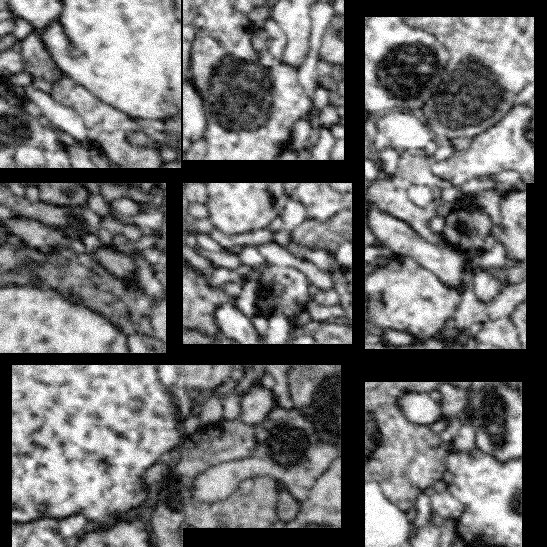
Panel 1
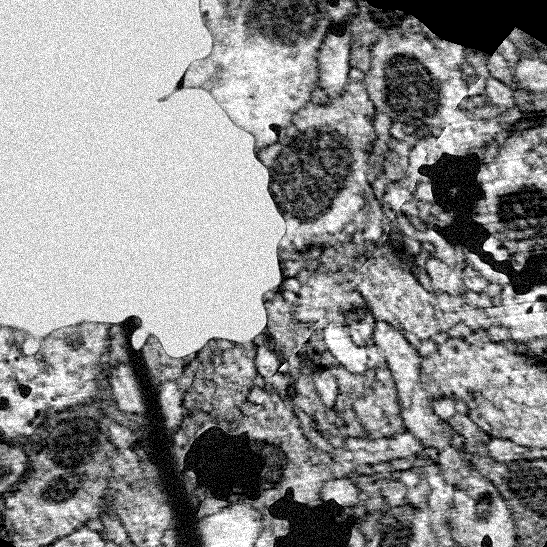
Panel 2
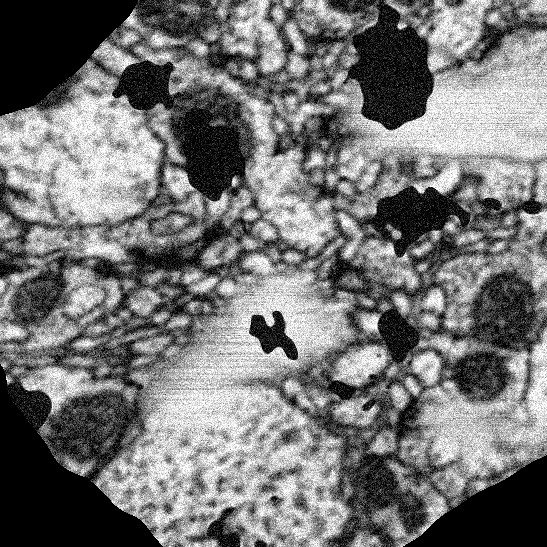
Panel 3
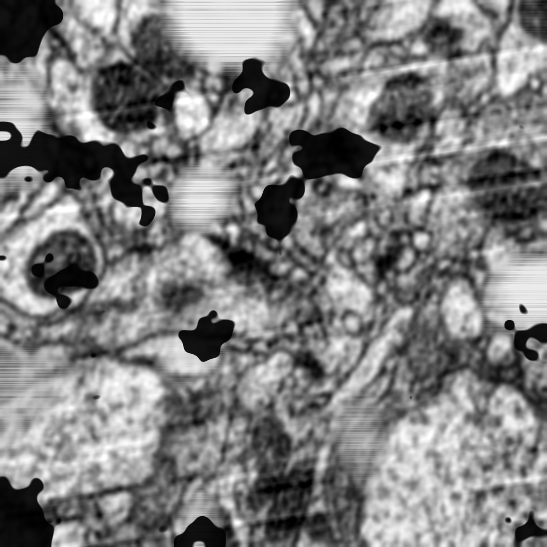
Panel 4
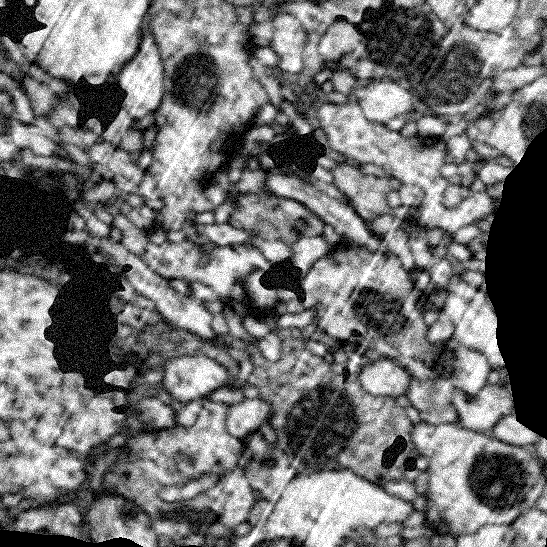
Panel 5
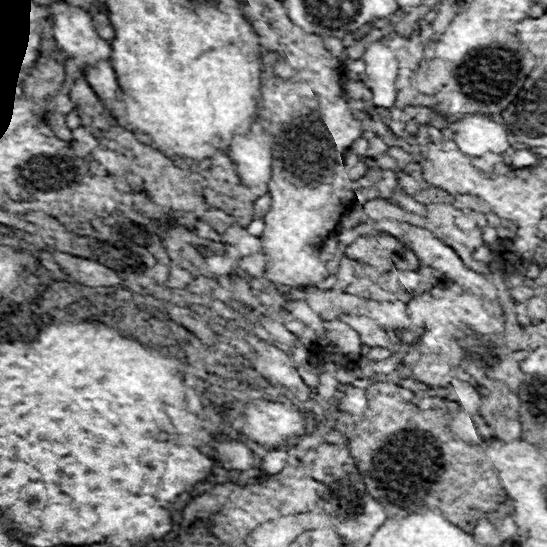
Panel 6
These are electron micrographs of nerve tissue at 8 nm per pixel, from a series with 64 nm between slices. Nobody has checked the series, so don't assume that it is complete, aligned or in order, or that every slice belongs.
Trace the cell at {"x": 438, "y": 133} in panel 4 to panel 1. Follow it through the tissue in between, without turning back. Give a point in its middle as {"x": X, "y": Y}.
{"x": 420, "y": 408}

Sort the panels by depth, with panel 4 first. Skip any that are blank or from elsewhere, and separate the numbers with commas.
4, 5, 6, 1, 3, 2

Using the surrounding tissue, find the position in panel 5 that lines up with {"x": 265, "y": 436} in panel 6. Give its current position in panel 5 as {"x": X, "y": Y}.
{"x": 179, "y": 389}

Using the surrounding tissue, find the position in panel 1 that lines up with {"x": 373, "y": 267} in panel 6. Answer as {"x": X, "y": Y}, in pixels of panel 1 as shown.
{"x": 319, "y": 209}

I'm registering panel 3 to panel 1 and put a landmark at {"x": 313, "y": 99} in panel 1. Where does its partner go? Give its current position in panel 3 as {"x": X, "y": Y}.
{"x": 275, "y": 97}

